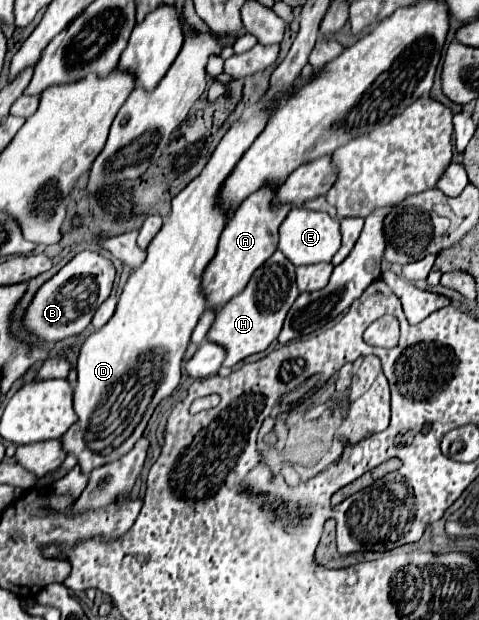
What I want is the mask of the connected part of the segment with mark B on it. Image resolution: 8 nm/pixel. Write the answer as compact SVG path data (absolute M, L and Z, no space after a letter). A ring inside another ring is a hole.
M79 252L35 292L29 308L23 314L23 328L43 342L59 342L63 338L81 334L89 326L97 308L109 298L113 278L115 268L111 260L97 252Z

